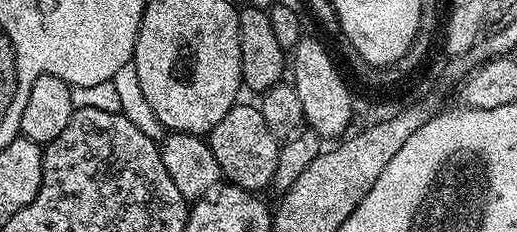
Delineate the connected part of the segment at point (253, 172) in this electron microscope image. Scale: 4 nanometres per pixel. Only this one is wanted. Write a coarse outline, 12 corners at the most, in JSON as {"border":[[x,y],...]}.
{"border":[[236,102],[209,142],[222,178],[270,188],[281,141],[254,102]]}

